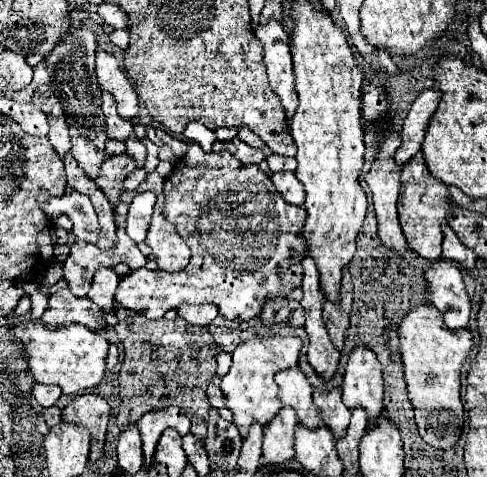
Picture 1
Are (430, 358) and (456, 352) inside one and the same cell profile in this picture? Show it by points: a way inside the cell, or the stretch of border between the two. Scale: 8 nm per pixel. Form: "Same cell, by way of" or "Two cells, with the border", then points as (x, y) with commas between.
Same cell, by way of (443, 351)

